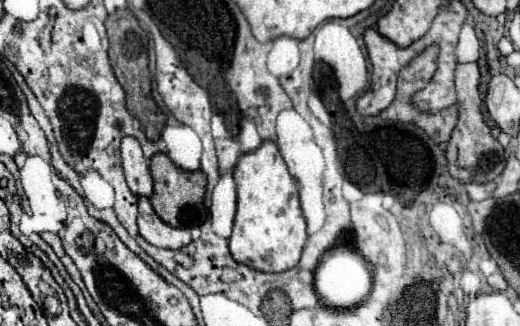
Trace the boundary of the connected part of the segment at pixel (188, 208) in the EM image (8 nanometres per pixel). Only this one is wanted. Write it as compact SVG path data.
M155 153L151 157L151 175L153 175L153 195L149 197L155 213L169 223L171 227L195 227L205 219L205 211L201 207L205 197L205 173L203 171L185 171L179 169L165 153Z

